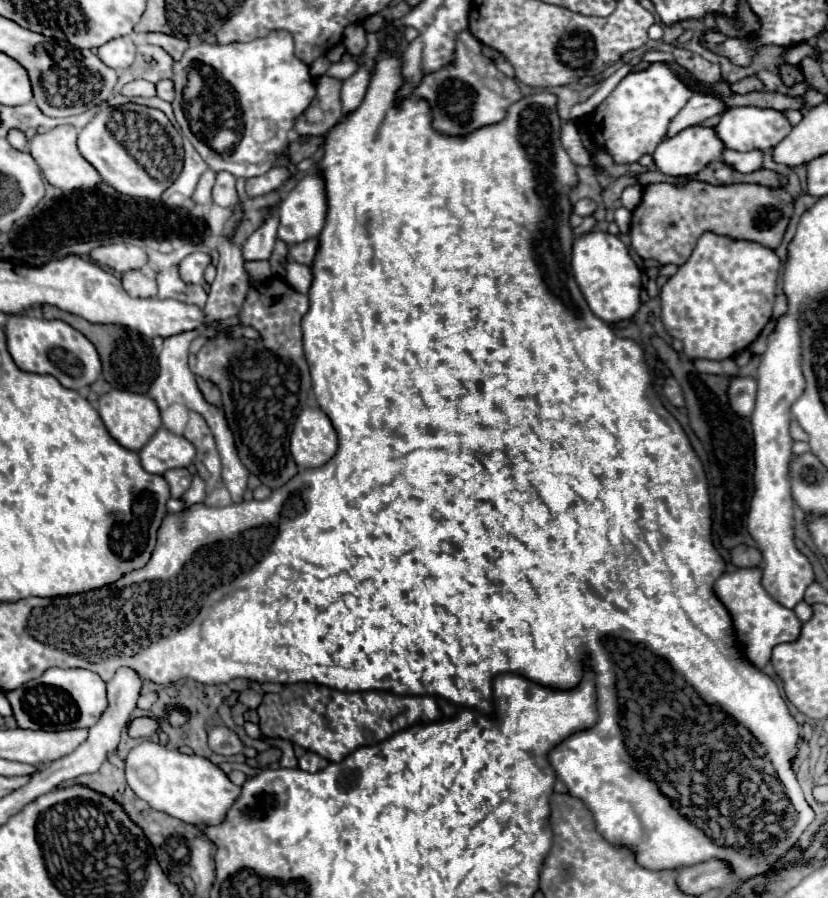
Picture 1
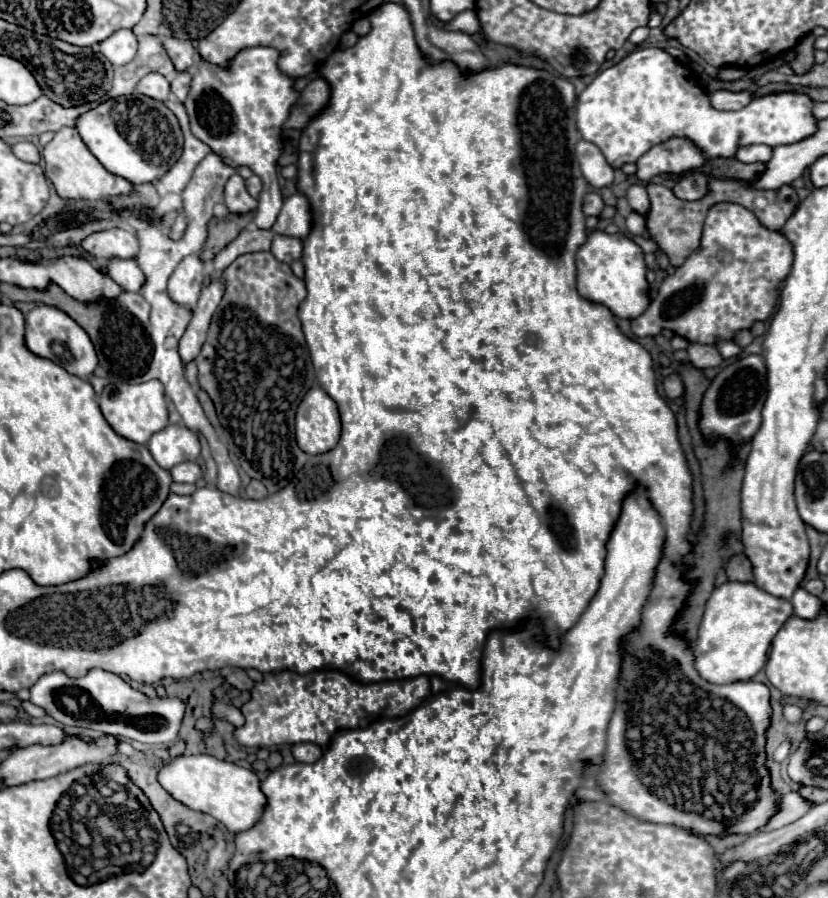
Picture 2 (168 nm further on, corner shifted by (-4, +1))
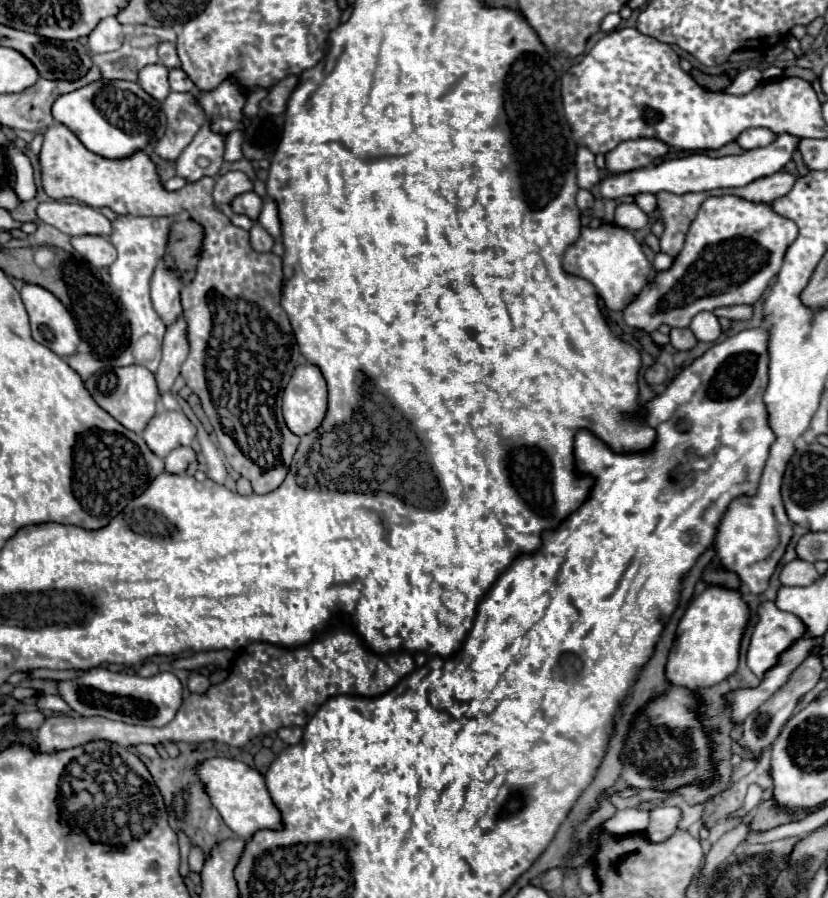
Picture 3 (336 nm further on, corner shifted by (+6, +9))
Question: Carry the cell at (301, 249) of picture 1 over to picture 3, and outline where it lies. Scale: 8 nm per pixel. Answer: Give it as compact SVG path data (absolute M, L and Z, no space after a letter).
M254 223L254 227L248 231L250 233L250 243L254 251L270 251L274 245L274 239L266 233L266 229L260 223Z

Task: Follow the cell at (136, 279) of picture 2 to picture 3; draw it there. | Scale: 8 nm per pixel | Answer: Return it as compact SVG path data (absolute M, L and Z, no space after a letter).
M80 235L72 237L72 247L94 267L110 267L116 261L116 249L102 235Z

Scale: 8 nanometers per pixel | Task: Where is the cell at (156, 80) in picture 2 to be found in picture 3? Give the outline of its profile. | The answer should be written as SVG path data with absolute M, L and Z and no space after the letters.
M160 63L156 65L146 65L140 75L138 75L140 87L152 95L156 101L164 101L170 93L170 83L168 83L168 69Z

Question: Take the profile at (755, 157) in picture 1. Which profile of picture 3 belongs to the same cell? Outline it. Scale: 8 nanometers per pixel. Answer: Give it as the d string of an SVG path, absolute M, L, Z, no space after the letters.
M758 127L758 129L744 131L736 141L742 149L758 149L758 147L766 147L768 143L772 143L772 139L776 139L774 131Z

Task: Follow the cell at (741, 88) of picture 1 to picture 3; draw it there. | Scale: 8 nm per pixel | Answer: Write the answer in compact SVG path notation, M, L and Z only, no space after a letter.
M696 73L696 81L708 91L722 91L730 83L726 75L704 75L704 73Z

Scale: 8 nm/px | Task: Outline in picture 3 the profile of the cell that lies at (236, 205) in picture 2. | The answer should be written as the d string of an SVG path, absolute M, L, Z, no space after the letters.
M254 191L250 193L242 193L232 201L232 211L240 213L240 215L248 215L252 221L258 221L258 215L262 211L262 197L256 195Z

